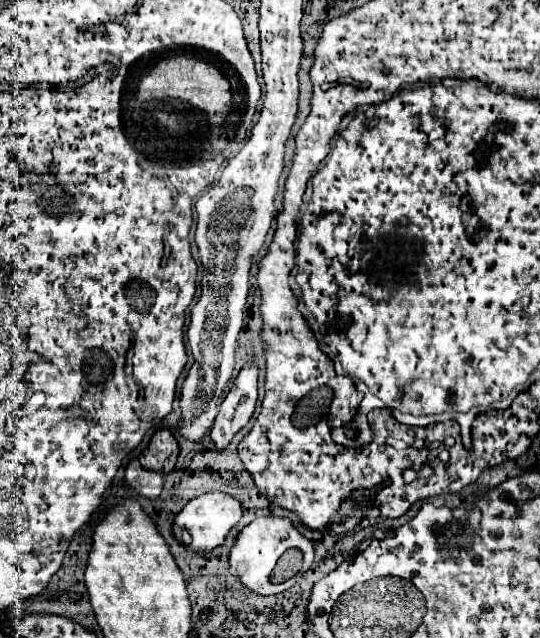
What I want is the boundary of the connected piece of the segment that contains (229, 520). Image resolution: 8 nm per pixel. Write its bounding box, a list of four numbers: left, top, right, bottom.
[172,492,242,552]

